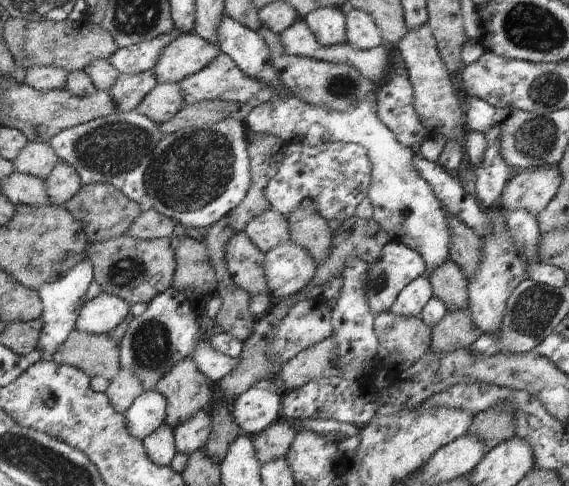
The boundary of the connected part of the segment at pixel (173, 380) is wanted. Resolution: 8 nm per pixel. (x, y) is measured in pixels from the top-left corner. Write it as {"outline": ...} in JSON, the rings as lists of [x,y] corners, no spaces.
{"outline":[[[192,357],[178,361],[153,388],[164,395],[167,400],[166,416],[163,424],[175,429],[180,423],[186,422],[196,411],[208,409],[214,400],[215,390],[205,374],[194,364]]]}

